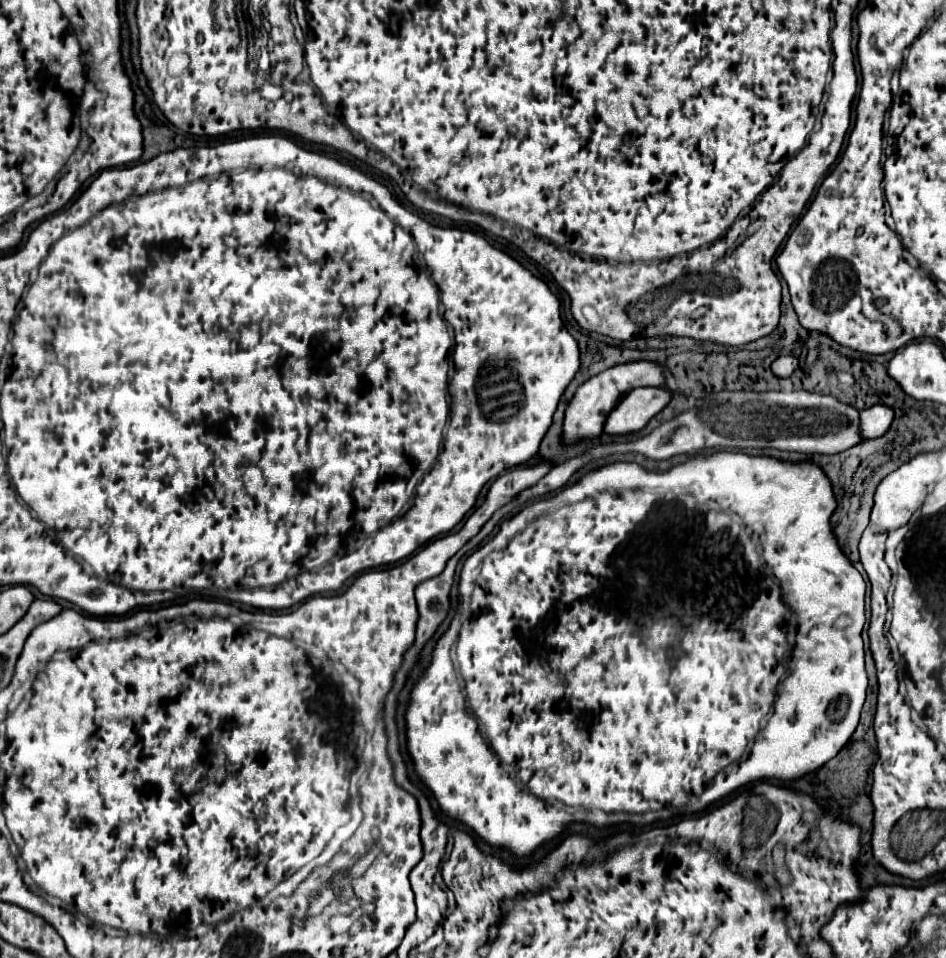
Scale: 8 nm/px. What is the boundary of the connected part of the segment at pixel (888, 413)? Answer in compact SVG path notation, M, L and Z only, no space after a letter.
M875 404L867 410L861 412L861 418L863 418L863 438L877 438L877 436L883 436L891 422L893 422L893 408L889 406L883 406L883 404Z

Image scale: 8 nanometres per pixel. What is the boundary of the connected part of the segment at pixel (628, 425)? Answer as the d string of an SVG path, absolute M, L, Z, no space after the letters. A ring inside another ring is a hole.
M633 388L611 412L605 424L607 434L629 434L641 430L657 412L671 402L671 392L665 388Z

